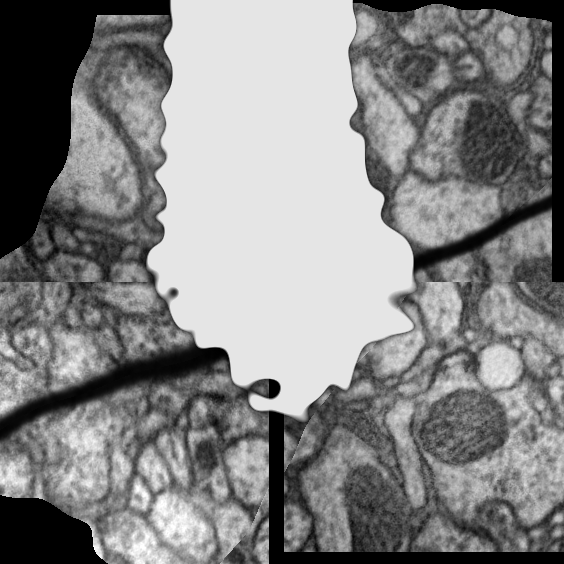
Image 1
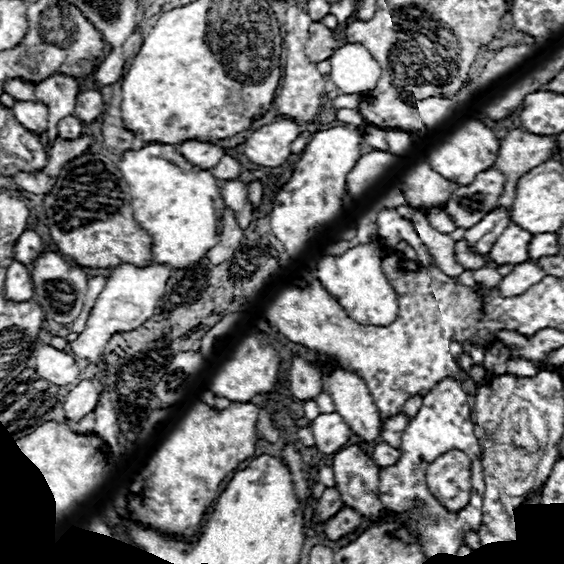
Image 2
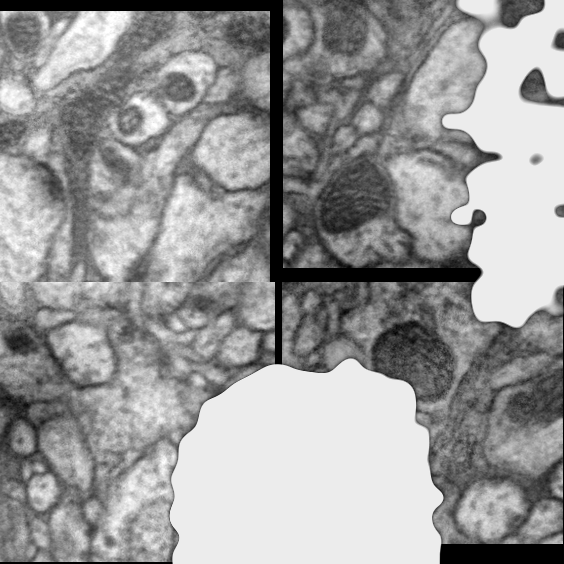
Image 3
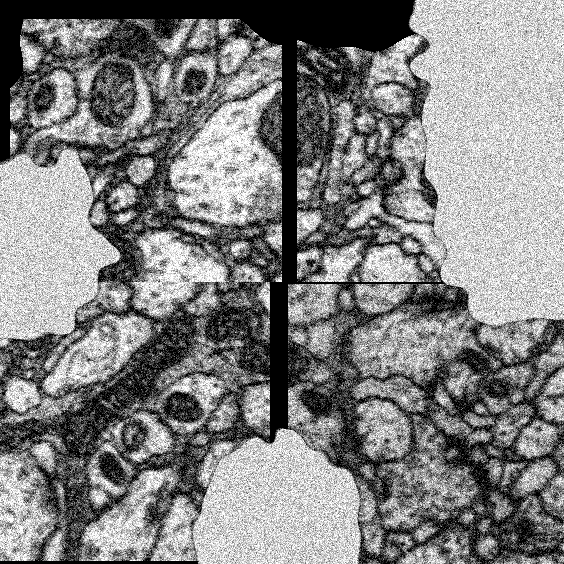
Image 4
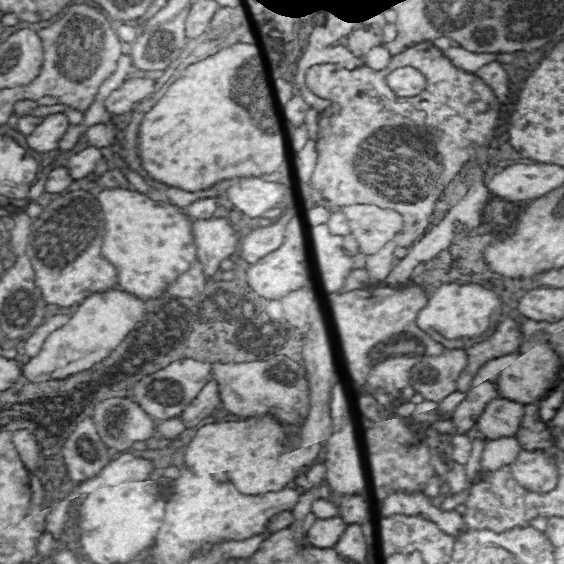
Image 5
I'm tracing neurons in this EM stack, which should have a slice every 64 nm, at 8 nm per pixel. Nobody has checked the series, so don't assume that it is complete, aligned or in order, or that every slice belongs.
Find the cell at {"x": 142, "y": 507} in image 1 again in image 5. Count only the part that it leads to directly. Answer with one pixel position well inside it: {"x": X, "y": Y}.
{"x": 549, "y": 407}

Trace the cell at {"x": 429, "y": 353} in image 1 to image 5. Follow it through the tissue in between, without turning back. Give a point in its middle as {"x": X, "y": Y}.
{"x": 319, "y": 215}

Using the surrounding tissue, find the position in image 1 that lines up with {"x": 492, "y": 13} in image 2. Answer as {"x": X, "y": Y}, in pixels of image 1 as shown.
{"x": 460, "y": 509}

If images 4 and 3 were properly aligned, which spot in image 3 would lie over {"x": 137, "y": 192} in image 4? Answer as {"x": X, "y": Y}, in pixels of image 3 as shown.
{"x": 379, "y": 115}

